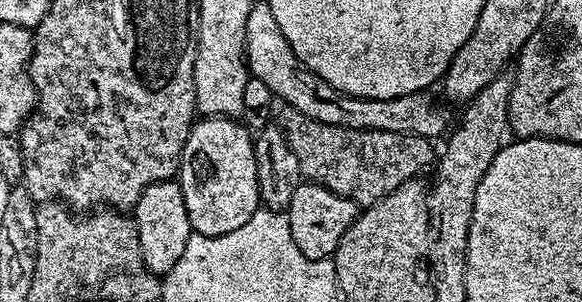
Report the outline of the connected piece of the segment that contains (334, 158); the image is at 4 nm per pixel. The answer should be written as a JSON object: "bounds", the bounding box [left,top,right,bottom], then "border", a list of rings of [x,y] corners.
{"bounds":[280,108,436,207],"border":[[[287,108],[285,112],[286,118],[280,121],[282,133],[288,139],[288,147],[292,147],[292,155],[296,155],[296,163],[300,163],[303,178],[336,195],[352,198],[359,207],[376,203],[384,195],[396,191],[396,187],[415,180],[421,169],[435,164],[436,149],[434,153],[431,138],[392,131],[332,127],[308,119],[308,115],[295,109]]]}

